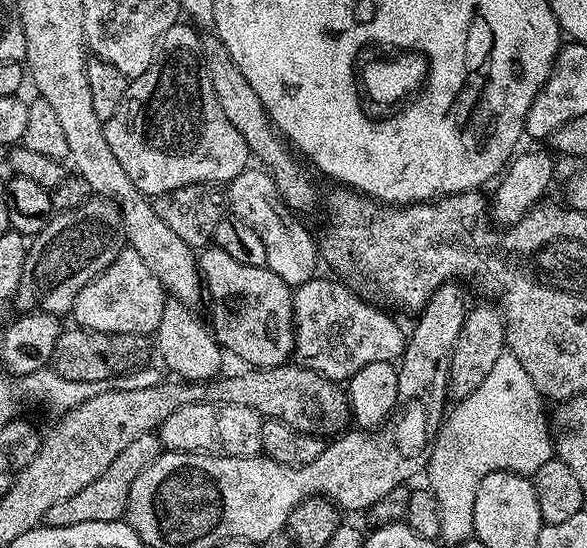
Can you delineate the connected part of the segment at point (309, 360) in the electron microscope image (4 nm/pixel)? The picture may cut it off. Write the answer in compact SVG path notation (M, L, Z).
M313 278L294 290L294 362L338 383L369 363L396 362L405 351L406 332L387 314L357 297L344 282L330 278Z

